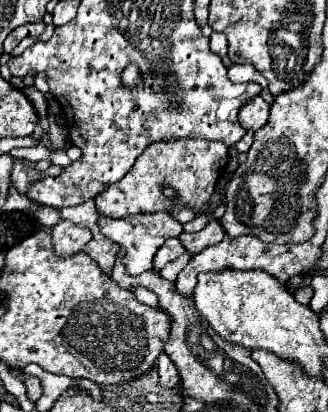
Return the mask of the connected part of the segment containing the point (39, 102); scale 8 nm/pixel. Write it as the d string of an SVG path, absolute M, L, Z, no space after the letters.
M34 86L24 88L23 92L34 105L35 111L38 113L41 119L41 126L43 128L43 131L48 132L50 123L48 122L48 102L45 95L37 90Z

